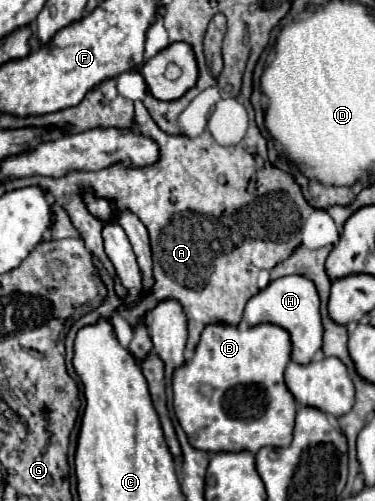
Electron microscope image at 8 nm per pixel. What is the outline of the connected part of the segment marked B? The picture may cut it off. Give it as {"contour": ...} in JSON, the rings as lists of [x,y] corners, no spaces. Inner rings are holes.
{"contour":[[[216,322],[208,324],[202,332],[202,338],[196,346],[194,358],[174,370],[174,412],[188,434],[188,440],[194,448],[204,452],[238,452],[238,450],[250,450],[258,452],[264,446],[272,448],[284,448],[292,442],[292,430],[294,430],[294,418],[296,418],[296,398],[288,390],[284,380],[284,368],[290,362],[292,354],[292,340],[290,334],[270,322],[246,326],[238,324],[232,326],[228,322]],[[202,386],[208,386],[210,392],[204,396],[200,392]]]}

